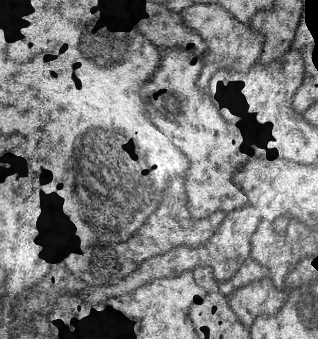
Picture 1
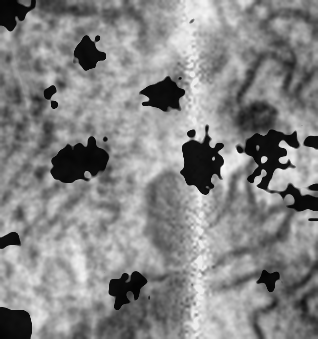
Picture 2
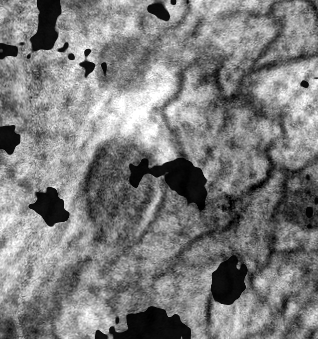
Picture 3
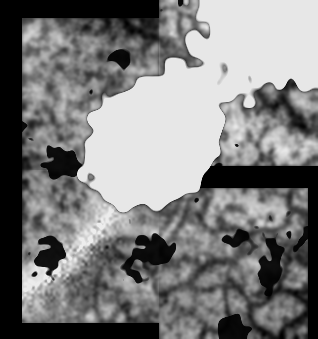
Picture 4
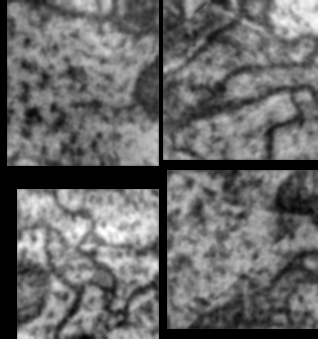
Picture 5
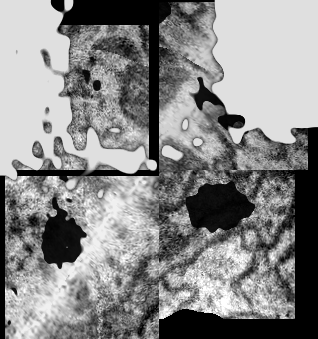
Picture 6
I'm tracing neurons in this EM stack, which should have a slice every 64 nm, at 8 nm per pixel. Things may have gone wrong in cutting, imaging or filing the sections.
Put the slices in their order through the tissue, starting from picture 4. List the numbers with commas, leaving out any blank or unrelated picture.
4, 3, 5, 2, 1, 6

